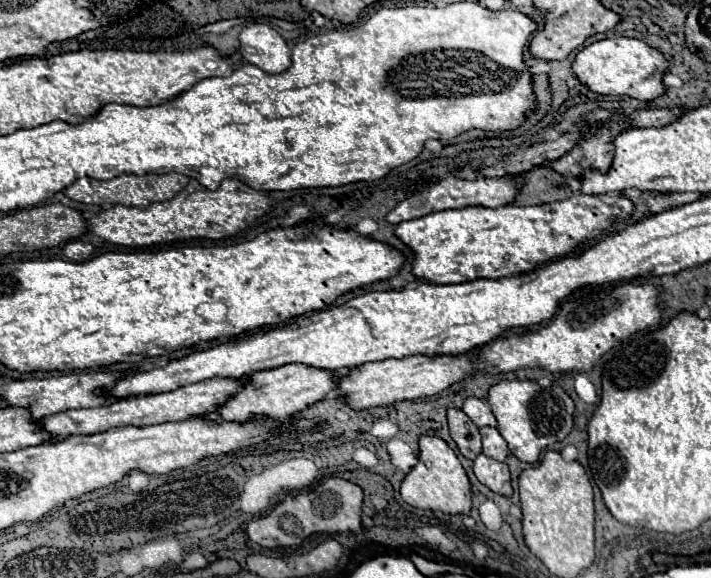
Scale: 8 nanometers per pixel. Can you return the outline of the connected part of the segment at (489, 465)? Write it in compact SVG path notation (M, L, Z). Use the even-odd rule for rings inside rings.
M479 454L475 458L475 476L481 484L485 484L487 488L491 488L497 494L503 496L511 496L513 494L513 486L511 486L511 474L509 474L509 466L505 462L493 460L485 454Z

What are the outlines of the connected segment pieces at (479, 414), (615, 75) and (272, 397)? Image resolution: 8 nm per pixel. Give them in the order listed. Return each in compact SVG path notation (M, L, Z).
M467 398L465 404L463 404L463 412L481 428L481 426L497 426L497 420L491 412L491 406L487 400L481 400L481 398Z
M607 38L583 48L573 62L577 78L593 92L603 96L631 96L637 100L655 100L667 92L663 74L669 70L667 58L653 46L637 38Z
M285 364L273 370L263 370L247 376L243 388L233 394L227 402L217 406L217 410L203 414L201 418L225 418L225 422L245 422L245 418L251 418L253 414L261 414L269 420L283 422L291 418L293 414L305 410L307 406L323 400L327 392L335 388L337 376L327 370L303 366L303 364Z

